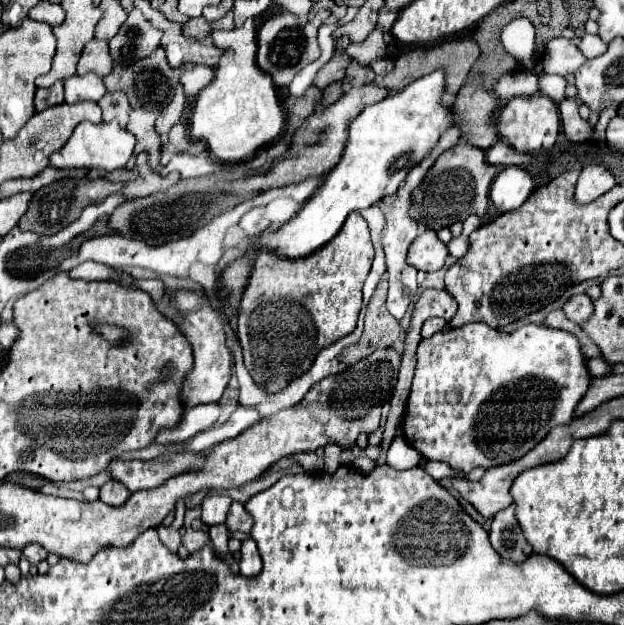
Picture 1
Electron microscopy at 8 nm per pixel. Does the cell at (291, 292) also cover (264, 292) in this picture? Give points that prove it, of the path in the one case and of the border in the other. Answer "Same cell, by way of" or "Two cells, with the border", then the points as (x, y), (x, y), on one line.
Same cell, by way of (276, 289)

